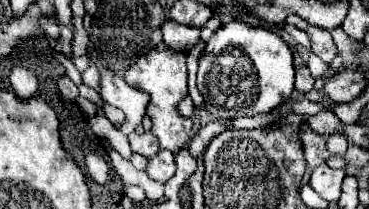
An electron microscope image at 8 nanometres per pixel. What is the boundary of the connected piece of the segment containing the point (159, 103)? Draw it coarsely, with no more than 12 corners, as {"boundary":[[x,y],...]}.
{"boundary":[[164,43],[126,71],[150,95],[152,133],[180,151],[192,121],[176,111],[188,95],[186,53]]}

